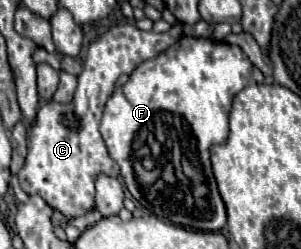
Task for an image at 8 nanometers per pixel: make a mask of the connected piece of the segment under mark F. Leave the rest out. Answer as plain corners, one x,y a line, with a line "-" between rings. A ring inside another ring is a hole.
182,36
156,58
142,62
130,74
128,82
114,90
104,108
100,134
110,156
118,162
124,184
134,200
156,216
184,228
220,230
226,224
226,208
210,168
210,146
224,142
228,136
228,110
232,98
248,84
250,72
252,62
238,46
210,38

